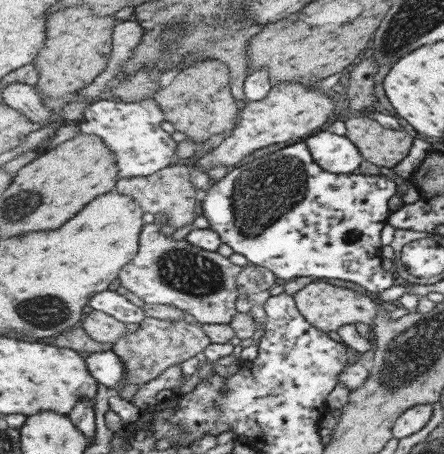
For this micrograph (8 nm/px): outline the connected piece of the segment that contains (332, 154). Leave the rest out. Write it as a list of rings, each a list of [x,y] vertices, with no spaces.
[[[321,131],[305,140],[311,155],[325,171],[334,174],[351,174],[363,163],[360,148],[347,135],[341,136],[331,131]]]

